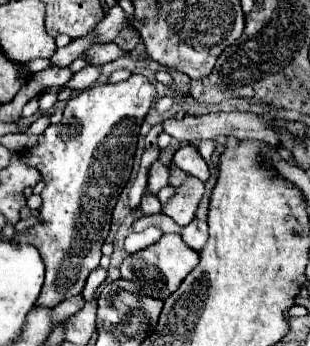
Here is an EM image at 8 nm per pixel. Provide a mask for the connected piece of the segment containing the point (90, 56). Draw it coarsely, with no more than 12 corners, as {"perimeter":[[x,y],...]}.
{"perimeter":[[95,44],[85,52],[90,65],[117,60],[117,44]]}

